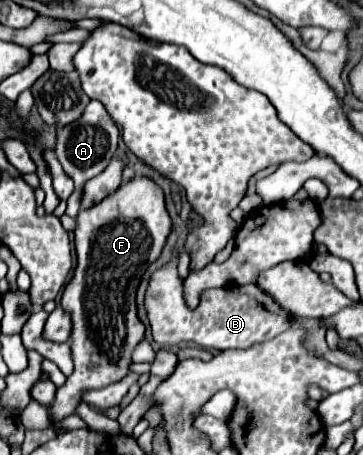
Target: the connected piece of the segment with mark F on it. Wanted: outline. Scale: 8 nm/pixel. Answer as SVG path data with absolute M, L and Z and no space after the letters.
M135 177L129 183L121 183L119 191L111 193L103 203L85 209L77 215L77 231L75 231L75 253L77 253L77 267L71 281L65 285L61 305L65 311L71 313L73 319L73 333L71 333L71 351L75 361L75 371L67 379L63 387L57 389L55 401L51 403L51 419L61 421L73 414L77 403L81 401L83 389L103 389L129 373L131 353L135 345L143 339L145 325L137 317L137 287L141 283L141 275L145 269L159 259L167 237L171 235L173 223L165 209L165 199L161 187L157 187L147 177Z

